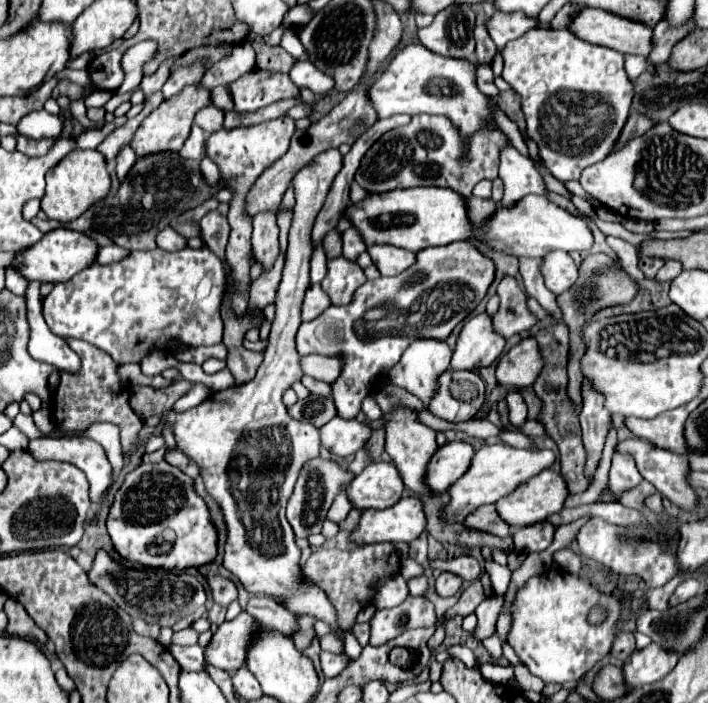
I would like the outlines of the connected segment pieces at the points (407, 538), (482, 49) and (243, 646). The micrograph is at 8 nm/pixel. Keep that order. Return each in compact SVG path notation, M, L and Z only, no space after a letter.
M418 496L400 498L384 510L366 510L350 534L356 546L378 542L412 542L426 526L422 500Z
M476 26L474 30L474 38L476 38L476 58L480 62L488 62L488 66L492 66L492 60L496 56L496 44L492 42L492 38L488 36L484 26Z
M240 612L234 620L220 624L212 642L206 648L206 660L226 672L244 668L244 650L248 650L248 638L256 630L256 622L250 614Z

